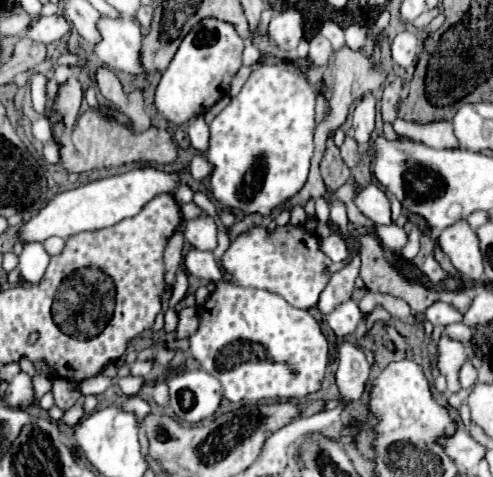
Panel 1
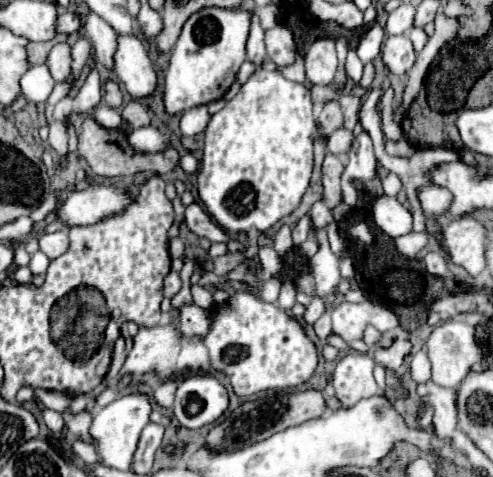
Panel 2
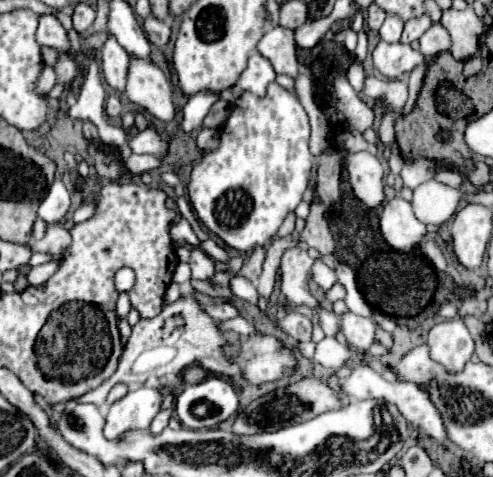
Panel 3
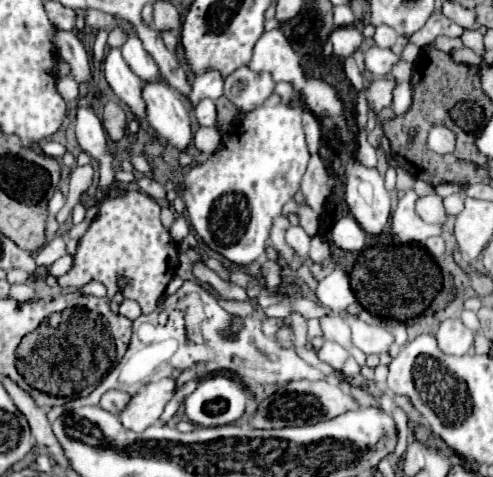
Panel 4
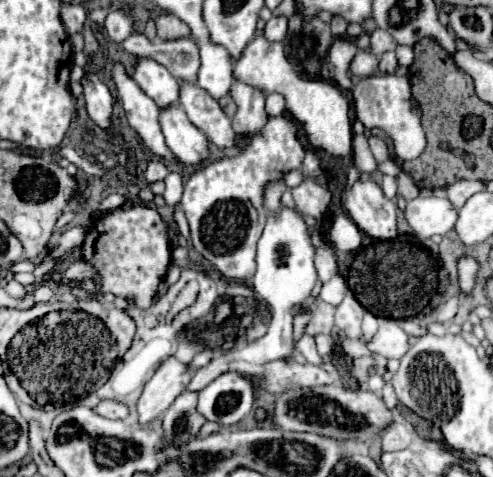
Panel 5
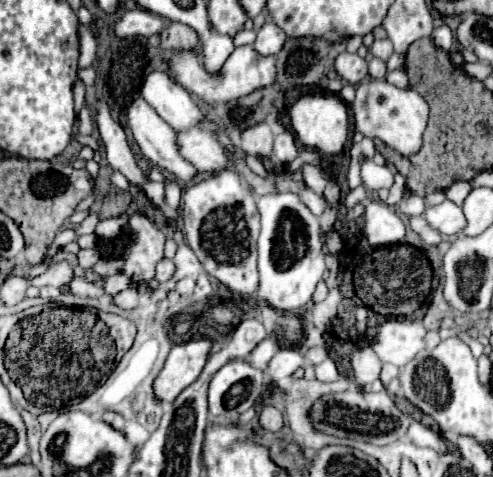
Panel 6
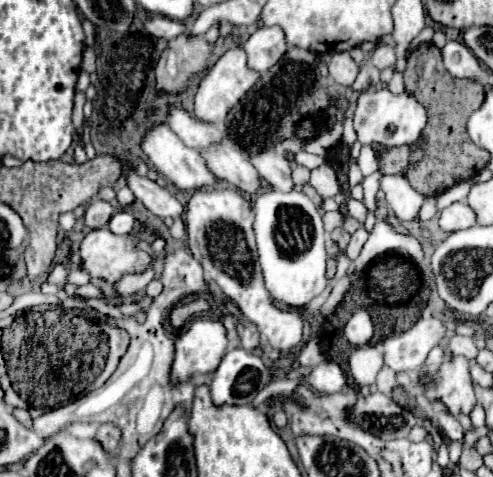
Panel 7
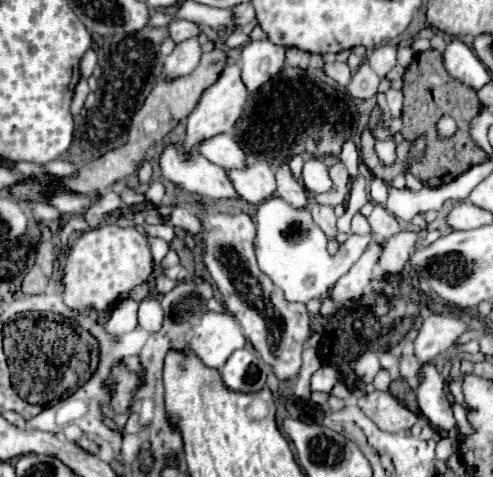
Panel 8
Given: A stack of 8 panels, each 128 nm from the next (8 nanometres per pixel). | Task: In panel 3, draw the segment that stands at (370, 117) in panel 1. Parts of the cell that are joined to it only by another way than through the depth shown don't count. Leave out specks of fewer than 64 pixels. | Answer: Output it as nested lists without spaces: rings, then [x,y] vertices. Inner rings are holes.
[[[356,152],[346,158],[346,170],[356,198],[364,208],[380,208],[384,200],[384,170],[372,152]]]

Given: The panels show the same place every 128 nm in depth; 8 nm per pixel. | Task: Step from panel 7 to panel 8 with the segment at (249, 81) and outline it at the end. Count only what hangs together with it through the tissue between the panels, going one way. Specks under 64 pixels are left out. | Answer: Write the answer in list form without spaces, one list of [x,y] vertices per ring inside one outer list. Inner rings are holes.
[[[228,62],[224,66],[224,70],[220,72],[218,80],[204,90],[204,94],[200,96],[196,108],[190,112],[188,116],[188,128],[186,128],[186,142],[184,142],[184,150],[188,152],[190,148],[194,148],[198,142],[222,134],[222,132],[230,132],[234,122],[240,118],[242,108],[246,104],[246,96],[248,90],[244,88],[244,82],[240,78],[240,66],[236,62]]]

